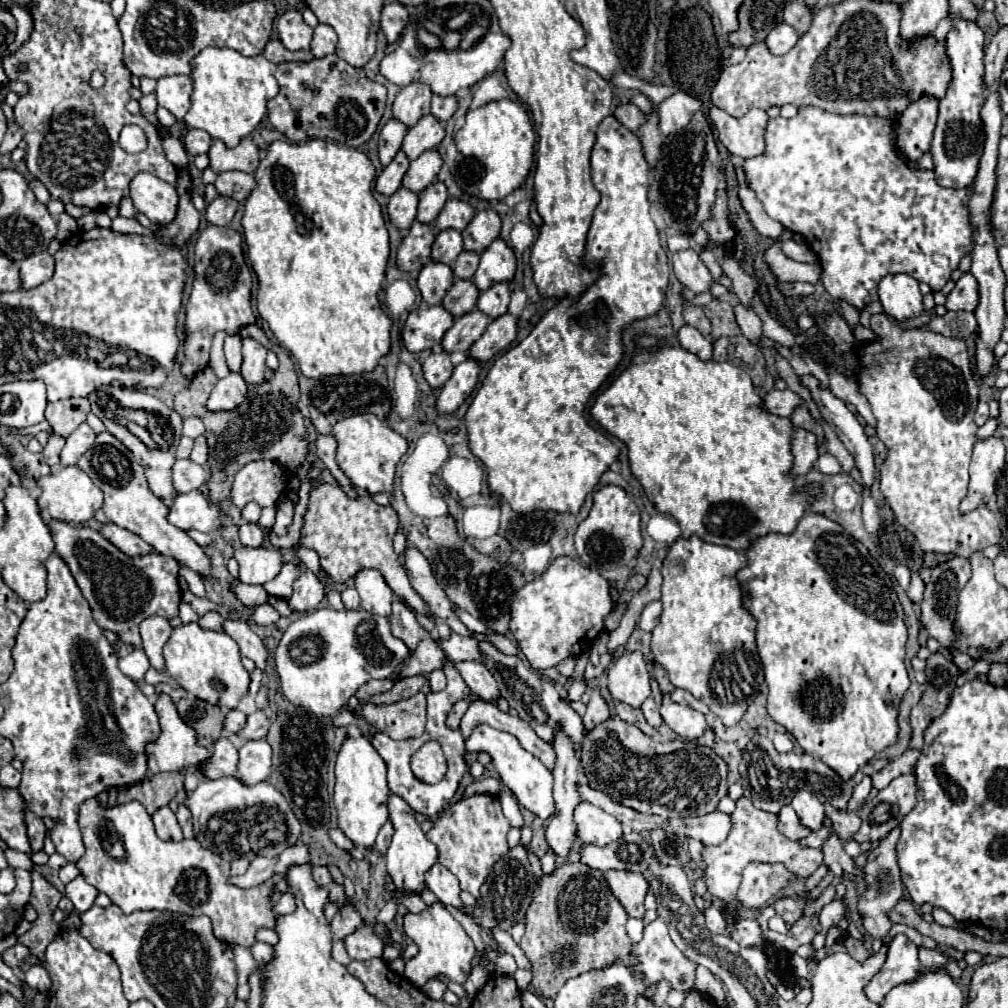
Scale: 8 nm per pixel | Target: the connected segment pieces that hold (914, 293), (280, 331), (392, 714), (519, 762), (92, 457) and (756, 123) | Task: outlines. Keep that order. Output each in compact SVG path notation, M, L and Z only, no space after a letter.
M908 274L884 276L878 284L878 296L884 306L884 312L896 322L912 320L924 310L918 280Z
M320 138L308 140L304 144L294 144L294 142L282 142L276 140L268 146L266 158L260 162L254 178L256 178L256 188L250 192L246 198L244 206L244 216L242 216L242 230L248 246L248 260L252 264L252 270L258 276L258 312L260 316L268 322L274 338L282 348L286 348L292 356L296 356L300 370L308 378L320 378L320 376L334 376L334 374L362 374L374 370L378 360L388 354L390 350L390 326L392 320L388 314L380 308L378 302L378 290L382 288L384 282L384 272L390 256L390 246L388 246L388 230L382 218L382 208L372 196L372 180L376 176L376 170L372 162L368 160L366 154L338 146L336 142L326 142Z
M370 680L368 684L360 686L358 692L356 692L356 698L358 698L358 704L360 704L360 714L372 724L376 726L380 732L384 732L386 736L390 736L392 740L404 740L404 738L416 738L424 732L424 726L426 726L426 694L418 692L410 698L404 698L400 702L394 702L394 704L372 704L370 698L374 694L382 694L386 690L390 690L394 684L394 680Z
M478 724L472 730L472 734L468 736L468 740L466 740L466 750L468 752L486 752L492 758L492 766L498 772L500 780L512 790L512 794L518 798L518 802L526 810L534 812L542 820L546 820L546 818L550 818L554 814L552 772L536 756L526 752L518 744L516 736L512 736L508 732L502 732L502 730L496 730L492 726L488 726L488 724Z
M102 432L96 436L92 448L80 456L78 466L104 492L102 510L112 524L118 524L120 528L126 528L126 530L138 534L144 542L154 546L154 550L158 554L172 556L202 576L210 574L210 562L204 556L202 548L184 530L178 530L176 526L166 522L168 506L156 494L152 494L142 466L134 460L130 450L122 442L118 442L110 432Z
M710 104L708 116L718 130L720 142L728 148L730 154L738 158L754 158L754 154L762 154L764 142L762 134L766 130L768 114L764 110L752 108L744 116L734 118L722 108Z

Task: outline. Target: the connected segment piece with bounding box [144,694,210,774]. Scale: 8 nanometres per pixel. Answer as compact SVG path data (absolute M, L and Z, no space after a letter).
M158 694L156 698L156 714L160 718L160 736L154 742L146 744L146 758L148 758L148 770L150 774L158 774L158 772L174 772L174 770L182 770L188 766L198 766L200 762L204 762L210 756L210 750L196 746L196 734L194 730L190 730L190 726L186 726L182 722L182 718L176 712L176 706L172 702L172 698L168 694Z

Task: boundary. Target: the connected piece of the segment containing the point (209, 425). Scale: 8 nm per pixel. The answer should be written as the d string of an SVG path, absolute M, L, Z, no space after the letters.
M282 354L282 368L276 370L276 376L266 382L262 388L248 388L250 398L238 406L238 410L222 412L222 414L210 414L204 404L214 388L216 376L212 368L204 368L196 378L176 394L174 398L174 410L182 416L200 416L206 426L206 438L208 438L208 470L210 478L206 480L208 498L212 504L220 506L230 498L234 474L254 460L278 460L286 468L296 470L300 464L308 468L308 444L304 440L306 426L302 420L302 414L298 414L298 380L294 372L294 364L290 360L290 354Z

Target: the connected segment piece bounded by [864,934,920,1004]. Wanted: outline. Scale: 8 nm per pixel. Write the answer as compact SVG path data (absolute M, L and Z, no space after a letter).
M898 934L890 948L888 958L882 966L882 970L866 984L864 994L870 1002L880 1004L894 986L904 982L914 982L920 976L920 960L918 960L918 948L910 942L908 936Z

